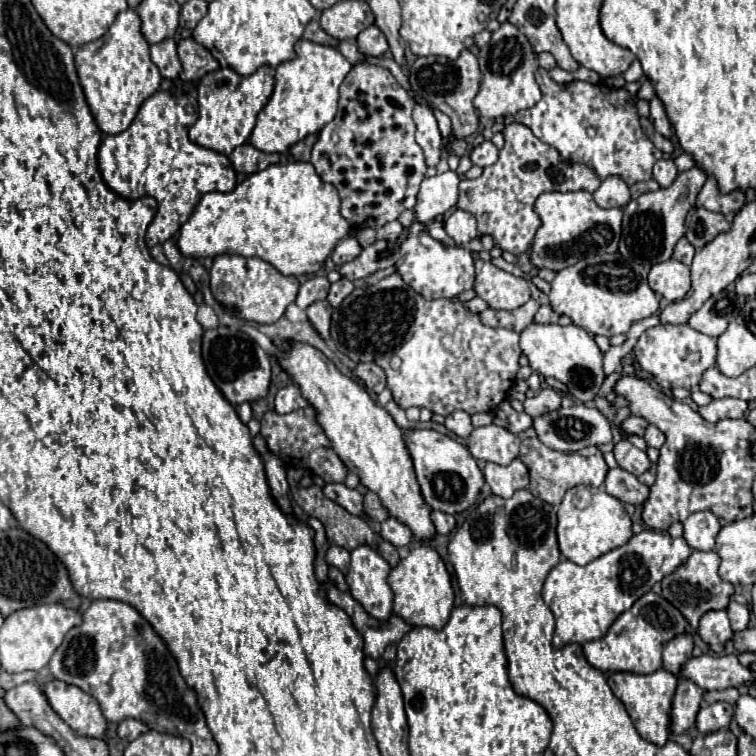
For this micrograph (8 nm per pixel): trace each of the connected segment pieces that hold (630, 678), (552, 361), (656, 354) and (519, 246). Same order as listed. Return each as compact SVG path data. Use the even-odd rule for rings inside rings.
M664 668L656 670L654 674L632 674L632 672L616 672L608 678L608 684L614 692L614 696L624 704L626 712L630 714L632 722L636 724L636 730L638 734L656 744L656 746L664 746L668 742L668 738L672 736L672 730L670 730L670 710L672 710L672 698L676 694L676 684L678 680L674 680L676 676Z
M532 322L520 332L520 348L524 356L530 362L530 368L542 376L552 376L560 382L564 382L570 388L570 394L580 400L588 402L594 400L598 394L602 382L604 382L604 372L602 372L602 352L596 346L594 338L584 330L574 324L570 326L560 326L560 324L536 324Z
M658 324L640 336L634 346L636 362L654 374L662 388L694 388L700 384L702 374L716 362L716 340L692 330L688 324Z
M512 122L504 128L506 144L500 150L496 164L486 166L482 176L476 180L460 182L458 206L468 210L478 220L478 238L492 236L496 246L512 254L524 254L530 250L532 240L542 226L540 216L534 210L534 202L544 192L596 192L602 180L586 164L572 164L562 160L556 148L540 142L530 128Z

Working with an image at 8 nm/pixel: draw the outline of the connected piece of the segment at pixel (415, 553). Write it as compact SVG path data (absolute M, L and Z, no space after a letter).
M416 546L400 564L390 572L388 584L394 592L394 614L400 614L412 626L428 626L440 630L448 622L454 608L454 590L444 560L432 546Z

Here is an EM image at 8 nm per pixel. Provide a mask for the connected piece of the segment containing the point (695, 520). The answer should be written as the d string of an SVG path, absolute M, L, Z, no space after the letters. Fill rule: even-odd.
M712 512L690 514L684 522L684 538L694 550L714 550L716 536L720 532L720 520Z

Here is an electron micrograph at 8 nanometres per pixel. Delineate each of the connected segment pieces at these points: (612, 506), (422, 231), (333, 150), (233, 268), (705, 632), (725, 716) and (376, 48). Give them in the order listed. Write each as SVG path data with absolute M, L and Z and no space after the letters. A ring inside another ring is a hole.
M576 486L566 492L566 496L558 508L556 532L558 532L560 552L574 564L584 566L584 564L596 560L598 556L602 556L618 546L624 546L632 538L632 522L618 498L610 496L608 492L604 492L600 488ZM584 492L588 492L588 498L582 502ZM576 500L580 500L580 504L576 504Z
M412 222L408 236L400 246L400 252L402 252L402 258L396 262L398 274L414 292L424 296L426 300L454 298L474 288L476 270L474 270L472 252L466 250L464 246L446 246L434 240L422 222Z
M356 64L344 78L340 86L340 104L336 118L322 128L314 148L310 162L316 168L316 174L324 182L330 182L340 198L342 198L342 214L354 228L380 228L390 220L396 220L402 210L414 208L416 196L420 190L420 182L426 174L426 162L420 146L414 140L416 124L412 120L414 100L408 92L396 82L390 70L376 64Z
M220 254L214 258L214 266L210 270L210 288L218 302L222 302L224 306L238 308L244 320L274 324L278 318L282 318L286 306L296 300L300 282L294 276L280 274L272 264L260 258Z
M724 610L718 612L708 612L704 614L704 618L700 618L700 628L698 628L700 638L708 644L708 648L712 652L722 652L724 646L732 640L734 632L730 628L730 620L728 614Z
M714 702L714 704L704 704L696 716L696 728L702 734L710 734L716 730L722 730L730 724L734 716L734 706L728 702Z
M370 26L368 30L360 32L358 48L360 48L360 52L364 52L368 56L380 56L388 50L388 42L378 26Z

